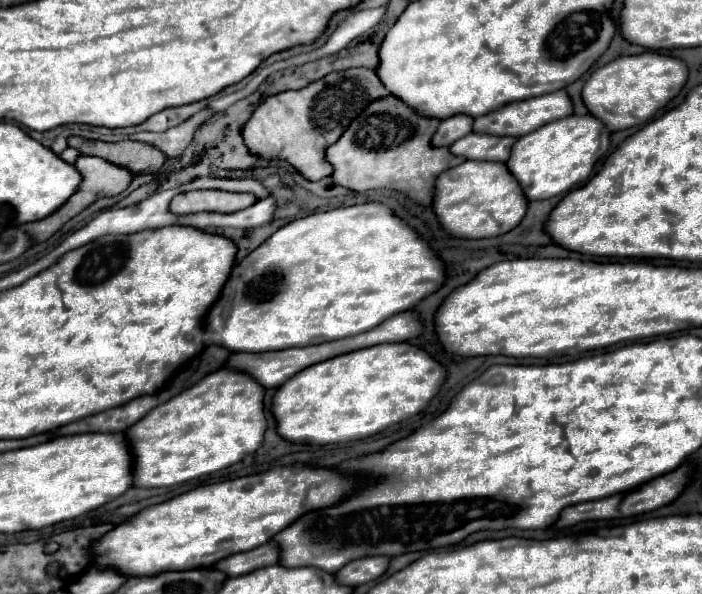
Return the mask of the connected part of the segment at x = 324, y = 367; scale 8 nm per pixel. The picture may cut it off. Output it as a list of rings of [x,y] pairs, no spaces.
[[[378,344],[314,364],[282,384],[272,400],[278,434],[298,444],[362,440],[422,412],[446,382],[446,368],[412,344]]]

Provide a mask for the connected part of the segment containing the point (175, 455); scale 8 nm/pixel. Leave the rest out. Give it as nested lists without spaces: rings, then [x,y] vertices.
[[[220,368],[220,372],[212,372],[212,376],[204,376],[200,384],[186,388],[176,394],[168,402],[156,406],[150,414],[146,414],[140,422],[126,430],[126,436],[134,454],[134,472],[136,484],[140,488],[154,486],[172,486],[180,484],[204,474],[218,472],[230,464],[236,464],[246,454],[256,452],[264,442],[264,432],[268,428],[264,414],[264,392],[266,388],[248,372],[236,368]]]

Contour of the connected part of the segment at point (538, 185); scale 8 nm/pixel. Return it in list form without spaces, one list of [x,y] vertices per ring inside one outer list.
[[[592,114],[566,116],[522,136],[516,142],[516,148],[512,150],[512,156],[506,164],[508,168],[512,168],[512,174],[516,176],[516,180],[520,180],[520,186],[530,200],[544,200],[586,182],[592,176],[596,162],[608,150],[610,130],[602,120]]]

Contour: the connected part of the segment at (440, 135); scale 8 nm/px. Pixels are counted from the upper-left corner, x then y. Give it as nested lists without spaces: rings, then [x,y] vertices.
[[[454,114],[450,118],[444,118],[432,138],[434,146],[450,146],[452,142],[456,142],[460,136],[466,136],[468,132],[472,132],[472,116],[466,114]]]

